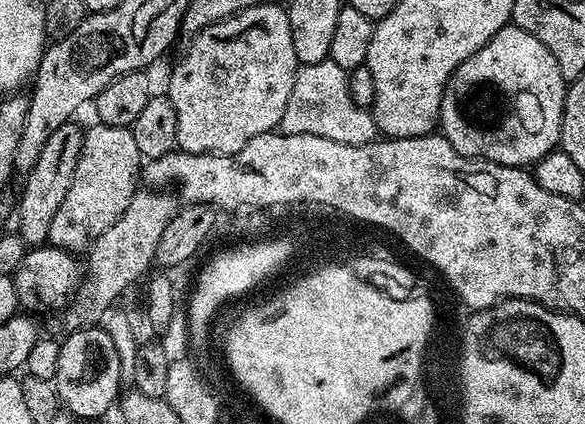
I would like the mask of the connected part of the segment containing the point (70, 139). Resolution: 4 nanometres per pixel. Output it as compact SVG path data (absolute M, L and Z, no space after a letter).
M71 120L60 124L52 136L44 144L36 164L25 175L26 184L22 188L22 195L18 198L18 227L16 233L27 247L43 245L49 239L52 219L64 201L64 195L72 182L76 164L80 160L83 127L77 126L77 121Z

